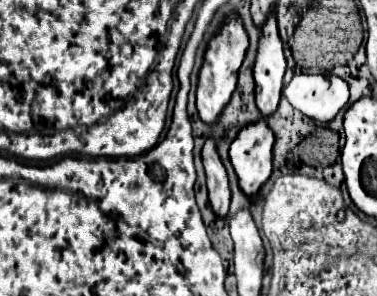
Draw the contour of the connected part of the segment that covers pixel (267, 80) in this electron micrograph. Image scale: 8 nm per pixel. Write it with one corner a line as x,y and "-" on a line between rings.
275,16
261,32
261,46
255,60
253,76
255,76
255,98
257,108
263,118
269,118
277,112
281,90
283,90
283,74
285,74
285,54
283,44
277,34

